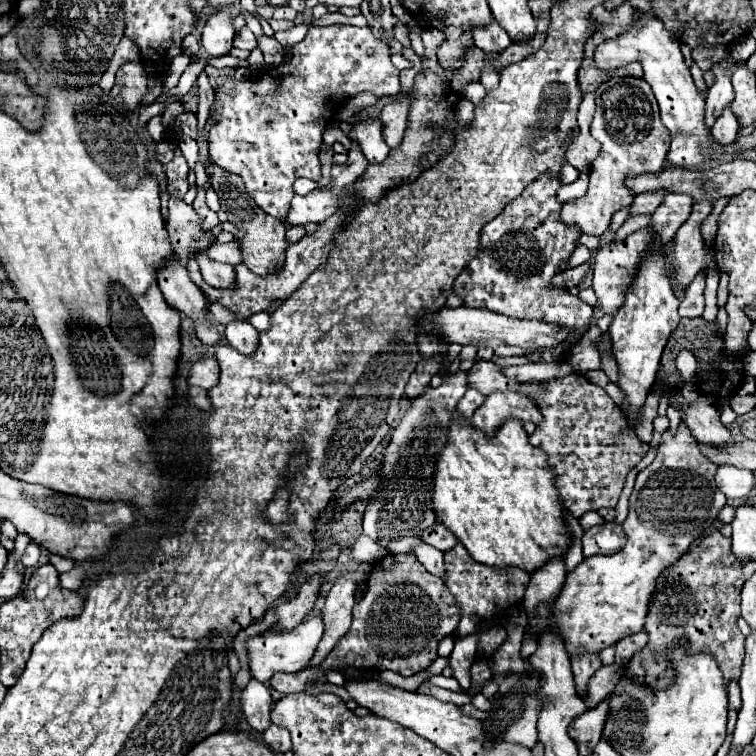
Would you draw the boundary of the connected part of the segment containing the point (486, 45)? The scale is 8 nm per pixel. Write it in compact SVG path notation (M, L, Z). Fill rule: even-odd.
M496 20L486 28L476 28L472 32L472 38L474 38L474 44L482 52L488 52L488 54L498 54L498 52L506 50L512 44L510 36L498 26Z

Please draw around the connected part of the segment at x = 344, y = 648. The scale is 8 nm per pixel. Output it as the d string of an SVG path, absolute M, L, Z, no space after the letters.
M388 554L372 564L366 594L356 602L352 612L352 626L320 668L300 670L296 674L274 674L270 686L282 694L302 692L306 684L314 680L326 682L326 670L340 670L340 666L392 670L400 676L418 674L436 660L440 640L456 632L460 618L462 614L458 614L458 604L446 590L442 578L432 576L414 554Z

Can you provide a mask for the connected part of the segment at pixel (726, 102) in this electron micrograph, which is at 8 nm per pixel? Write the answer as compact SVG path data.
M714 64L712 72L716 74L716 82L706 94L706 124L708 126L714 126L718 114L722 114L722 110L730 106L730 102L734 100L734 90L730 82L732 70L722 70L720 64Z

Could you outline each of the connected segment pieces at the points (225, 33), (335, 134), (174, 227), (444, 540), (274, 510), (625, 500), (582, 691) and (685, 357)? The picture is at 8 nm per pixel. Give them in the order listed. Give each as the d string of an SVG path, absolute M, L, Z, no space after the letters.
M228 8L216 10L202 32L202 46L210 56L224 56L230 52L232 48L232 40L234 40L234 16L230 14Z
M329 126L326 128L323 134L323 141L325 144L332 146L334 142L340 142L344 145L347 151L350 150L351 141L347 136L347 133L343 132L338 126Z
M170 198L170 216L166 230L170 234L172 248L184 266L188 266L192 254L198 254L198 250L208 250L216 240L216 236L212 236L210 230L202 230L200 224L202 218L198 218L192 206L184 204L178 198Z
M436 522L434 526L430 526L426 532L422 532L420 538L426 540L430 546L438 548L440 552L450 550L450 548L454 548L454 546L458 544L458 540L446 530L446 526L442 526L442 524L438 524L438 522Z
M278 490L278 494L274 496L274 500L266 506L266 518L272 522L272 524L284 524L286 518L288 518L288 512L286 512L286 498L288 498L288 490Z
M633 469L628 473L626 477L624 488L619 498L618 504L615 507L617 515L614 522L617 525L622 525L622 523L624 522L624 520L628 515L629 497L634 488L637 474L638 474L638 471Z
M598 654L574 656L574 658L570 658L570 662L572 662L574 680L576 680L576 692L578 692L580 698L586 698L586 686L588 686L588 680L594 676L596 670L602 668L602 662L600 662Z
M683 350L682 354L678 356L678 360L676 360L676 366L678 366L678 370L680 370L680 374L682 374L684 380L694 378L694 372L696 372L696 360L692 358L691 352Z

